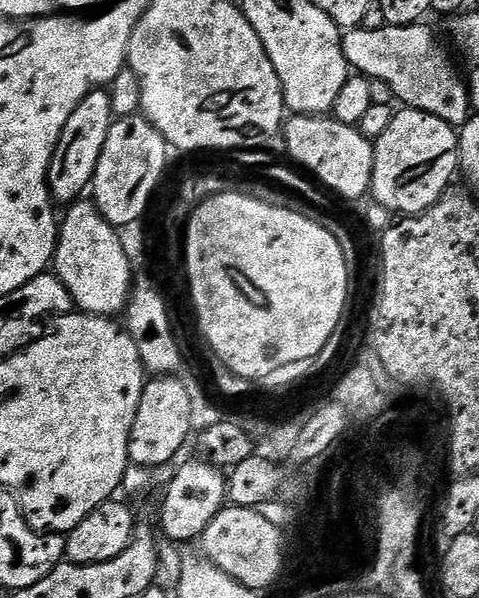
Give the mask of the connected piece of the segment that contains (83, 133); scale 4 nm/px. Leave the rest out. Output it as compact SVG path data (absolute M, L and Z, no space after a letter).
M106 90L90 92L84 102L72 110L72 118L68 118L68 126L64 126L60 134L60 142L50 163L50 194L55 201L60 196L72 196L77 200L91 187L97 160L107 141L113 116L110 93Z

